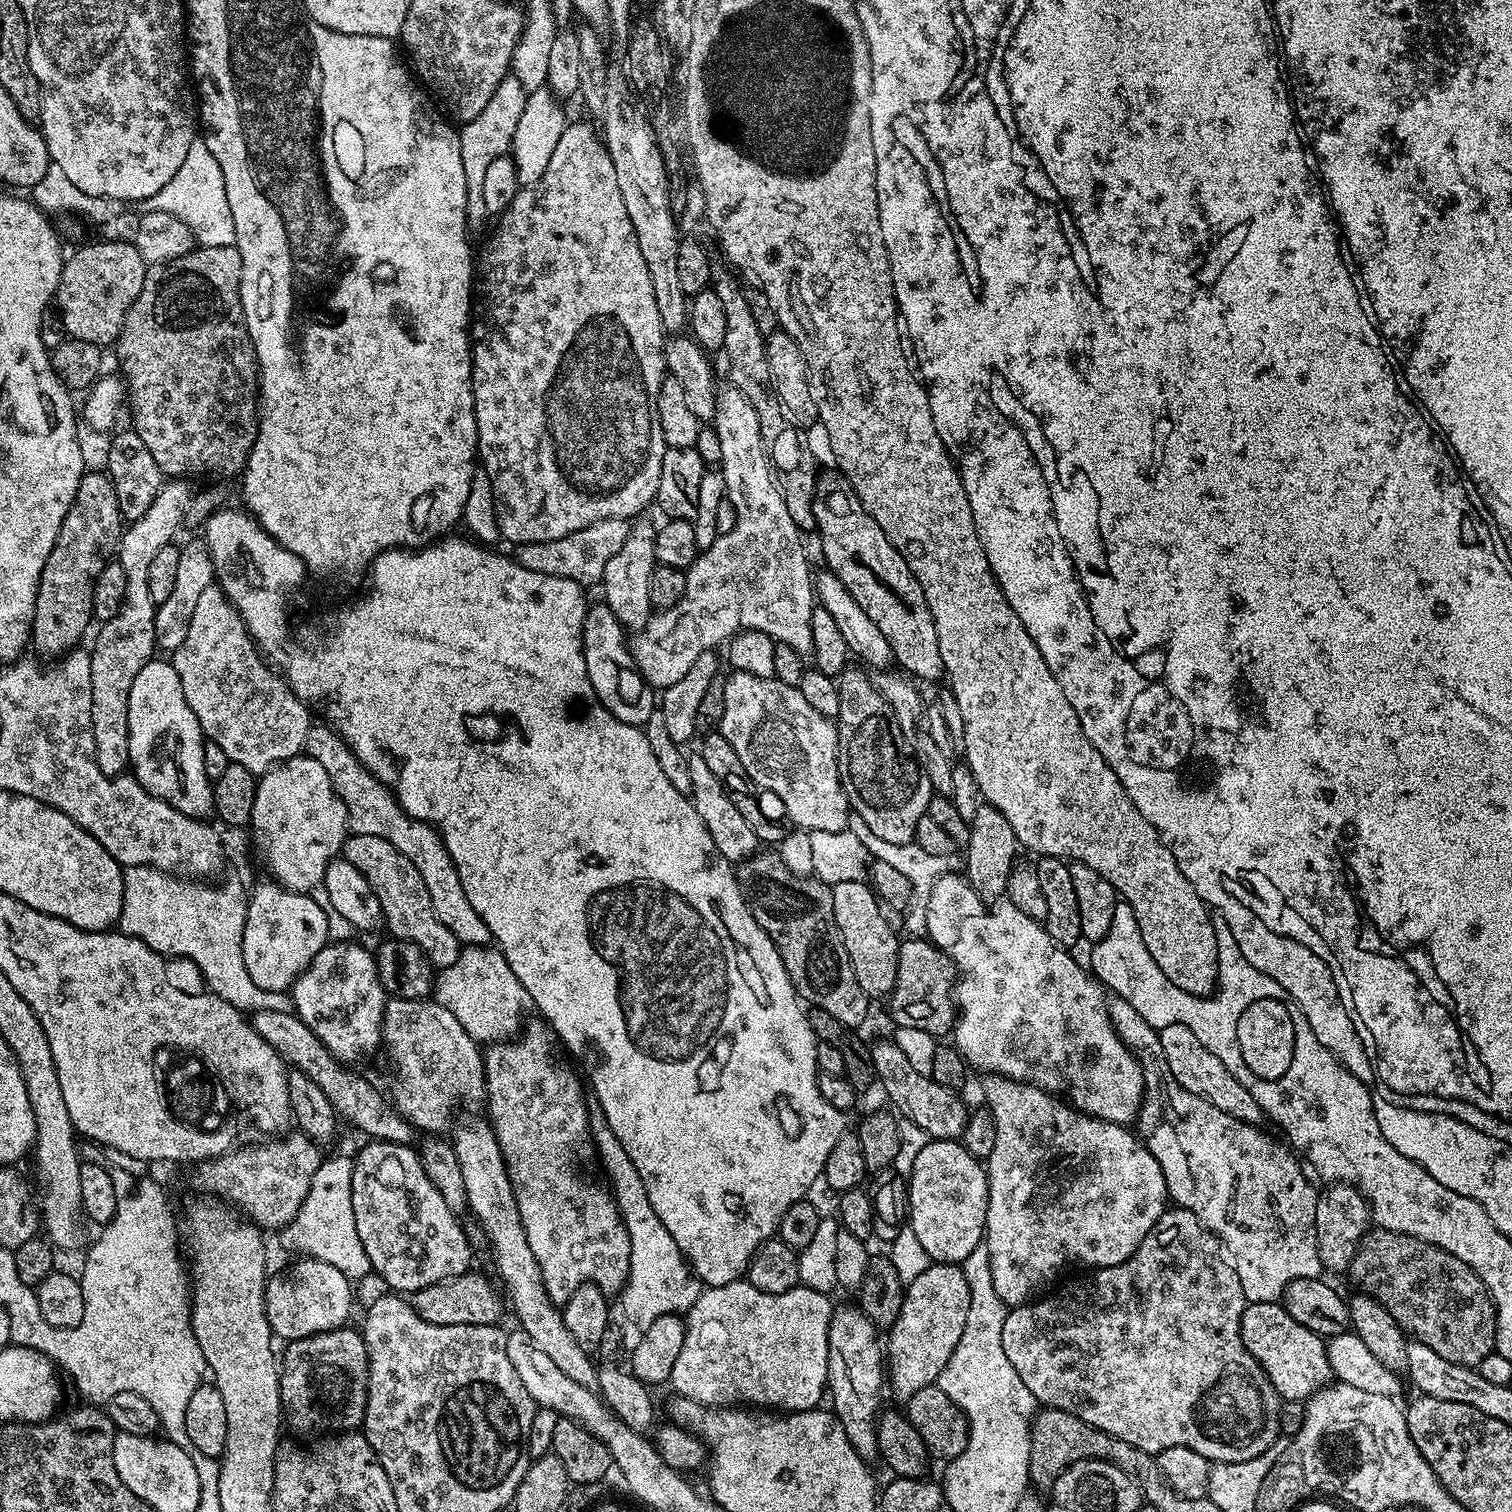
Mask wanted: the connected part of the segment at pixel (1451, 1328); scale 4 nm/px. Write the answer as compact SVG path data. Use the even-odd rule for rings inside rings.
M1373 1227L1360 1239L1360 1248L1354 1254L1350 1276L1361 1284L1363 1291L1375 1296L1398 1322L1400 1329L1415 1343L1430 1346L1446 1362L1461 1364L1464 1368L1476 1368L1496 1346L1496 1306L1480 1275L1462 1258L1442 1250L1425 1240Z

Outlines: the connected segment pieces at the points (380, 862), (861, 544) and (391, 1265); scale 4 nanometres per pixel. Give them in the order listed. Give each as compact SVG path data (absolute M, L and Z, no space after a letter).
M352 834L344 842L342 856L358 866L366 882L370 882L372 892L382 906L384 924L395 939L417 944L432 961L433 969L454 966L454 962L458 962L461 942L450 934L449 927L438 922L438 914L434 914L434 906L430 902L430 890L426 890L422 874L414 870L414 862L410 862L406 854L402 854L386 838L378 838L374 834Z
M832 470L825 476L823 473L817 479L814 516L816 518L815 531L820 532L820 552L824 555L826 568L841 580L846 590L854 596L854 601L862 606L867 617L878 626L878 629L882 630L883 637L890 644L895 663L897 665L900 663L899 667L917 681L939 681L945 675L942 650L938 650L938 634L922 586L910 570L906 558L893 546L890 538L882 534L882 526L878 526L874 518L870 518L858 494L854 494L850 482L845 476L840 475L839 471Z
M375 1140L354 1156L352 1188L354 1219L362 1247L371 1264L371 1271L377 1272L396 1294L411 1294L434 1282L461 1276L473 1267L472 1248L468 1236L459 1224L457 1213L446 1206L446 1198L434 1186L430 1174L422 1166L419 1151L407 1144L392 1144L386 1140Z

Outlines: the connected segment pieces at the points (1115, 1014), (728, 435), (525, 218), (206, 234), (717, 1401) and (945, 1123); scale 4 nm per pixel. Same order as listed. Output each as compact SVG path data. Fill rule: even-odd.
M1113 995L1108 1002L1108 1016L1112 1020L1112 1025L1118 1034L1118 1038L1122 1038L1124 1045L1132 1051L1132 1055L1140 1063L1140 1069L1144 1075L1144 1101L1140 1103L1140 1115L1138 1117L1140 1128L1138 1127L1138 1135L1144 1141L1144 1145L1150 1150L1150 1154L1154 1154L1158 1166L1162 1166L1162 1174L1166 1178L1166 1186L1168 1187L1171 1203L1193 1212L1201 1224L1220 1241L1223 1251L1230 1257L1232 1267L1236 1269L1238 1282L1242 1282L1242 1294L1245 1301L1248 1304L1276 1302L1283 1297L1290 1282L1301 1280L1302 1278L1317 1279L1322 1272L1320 1255L1318 1254L1318 1242L1316 1241L1316 1202L1318 1199L1318 1188L1315 1188L1308 1181L1308 1176L1304 1173L1305 1165L1298 1159L1297 1153L1291 1147L1285 1146L1283 1143L1280 1145L1278 1141L1271 1140L1266 1133L1259 1132L1261 1129L1257 1125L1242 1122L1238 1118L1234 1118L1230 1114L1218 1110L1218 1106L1206 1102L1206 1098L1202 1098L1198 1094L1190 1094L1190 1090L1183 1088L1174 1078L1174 1074L1170 1074L1170 1062L1166 1062L1166 1054L1162 1050L1159 1031L1152 1028L1150 1022L1145 1022L1138 1014L1138 1010L1134 1010L1134 1006L1130 1006L1130 1002L1126 1002L1118 995Z
M721 387L716 393L714 427L722 444L722 458L718 468L725 476L726 499L736 507L736 521L730 534L719 535L686 569L686 594L682 594L682 602L673 608L657 611L648 619L646 626L631 637L633 665L643 674L646 683L656 690L674 686L674 682L678 682L678 678L690 670L691 664L698 662L698 654L715 649L715 644L723 645L737 632L749 628L786 646L794 646L794 650L802 654L812 651L810 618L814 607L814 572L808 569L808 556L800 541L801 529L796 527L794 518L790 518L790 510L786 510L782 490L776 483L776 473L772 471L772 463L764 449L758 413L737 388Z
M565 123L562 138L558 138L558 146L554 146L554 154L550 154L550 162L546 165L546 174L538 178L538 182L531 186L521 187L514 202L510 202L508 209L499 213L500 225L492 236L492 245L484 256L484 261L478 264L478 279L474 284L474 315L470 320L470 339L472 341L472 393L476 407L476 438L478 441L478 460L482 470L490 478L492 493L496 495L496 517L500 527L501 537L512 544L548 544L559 542L583 528L594 526L594 522L606 518L633 518L649 503L655 501L658 490L658 478L662 474L662 458L664 457L665 442L660 425L660 415L656 409L660 387L664 385L666 375L666 361L664 349L666 347L666 333L662 326L662 318L658 314L658 302L654 302L654 286L650 286L650 270L646 270L646 261L642 259L642 250L638 250L638 238L634 234L634 226L630 226L630 214L626 214L626 205L622 203L622 190L618 190L618 174L614 174L614 162L605 147L601 133L596 132L588 124Z
M203 138L196 139L186 153L186 159L178 169L178 174L158 190L146 202L147 207L154 212L166 212L182 218L186 226L194 234L197 245L209 248L210 246L230 246L236 243L234 222L230 214L230 202L226 202L224 193L224 179L222 166L218 166L218 158L210 154Z
M741 1278L730 1282L726 1286L718 1286L717 1288L705 1287L700 1293L698 1302L694 1302L694 1306L688 1309L686 1313L686 1321L684 1323L684 1342L682 1344L682 1351L678 1354L677 1361L674 1362L674 1370L672 1371L672 1378L670 1381L670 1388L676 1391L675 1395L677 1397L693 1400L699 1404L706 1404L709 1406L759 1406L764 1410L783 1410L784 1412L809 1412L810 1409L817 1407L821 1402L820 1399L825 1399L826 1389L828 1387L828 1335L830 1334L830 1324L832 1322L832 1310L834 1307L833 1301L830 1300L825 1293L819 1292L818 1290L812 1290L810 1288L805 1288L803 1286L797 1286L786 1290L782 1294L766 1294L762 1290L758 1290L752 1284L748 1283L747 1279Z
M895 1039L880 1040L877 1044L873 1043L871 1049L876 1080L884 1087L889 1102L893 1104L891 1107L903 1119L914 1122L914 1126L922 1126L922 1130L926 1130L928 1137L933 1140L954 1140L963 1137L970 1108L956 1097L959 1095L953 1089L938 1086L938 1082L934 1082L931 1076L918 1074L918 1070L914 1070L902 1050L898 1050Z

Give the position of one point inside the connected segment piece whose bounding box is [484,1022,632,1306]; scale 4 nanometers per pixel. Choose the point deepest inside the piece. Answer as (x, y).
(576, 1229)

